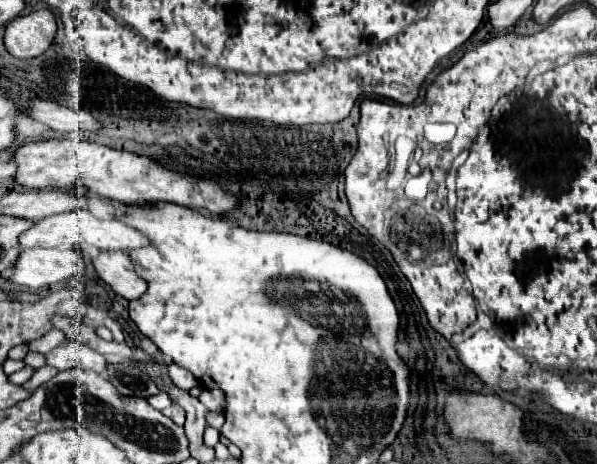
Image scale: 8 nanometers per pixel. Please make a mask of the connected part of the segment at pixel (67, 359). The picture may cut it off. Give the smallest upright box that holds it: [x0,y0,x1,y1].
[47,341,107,373]

